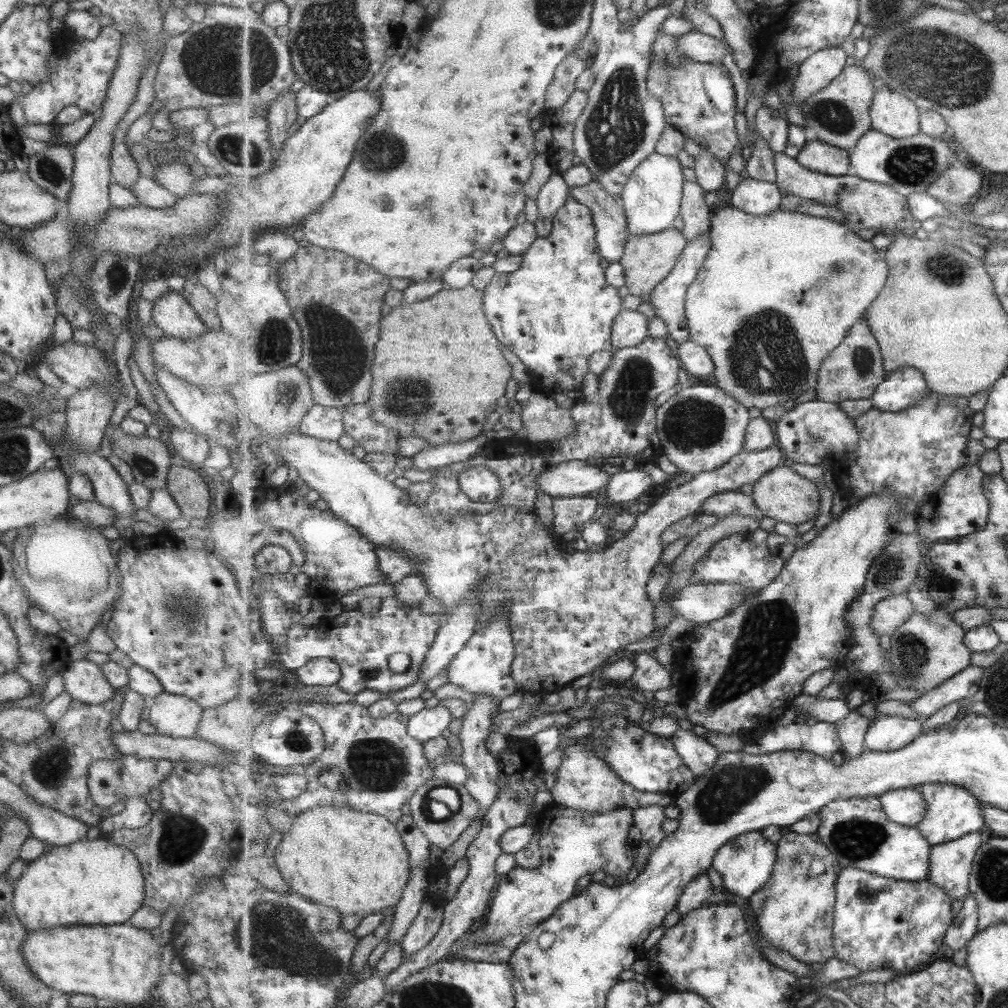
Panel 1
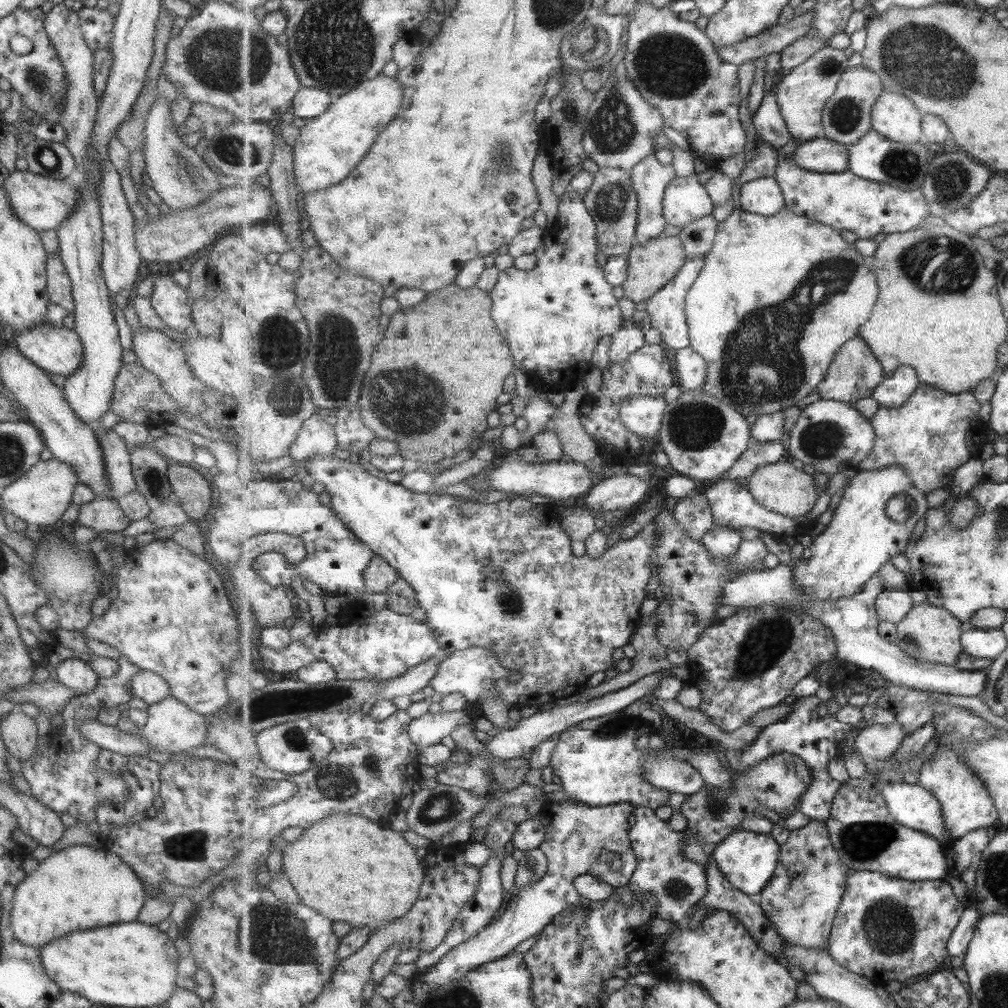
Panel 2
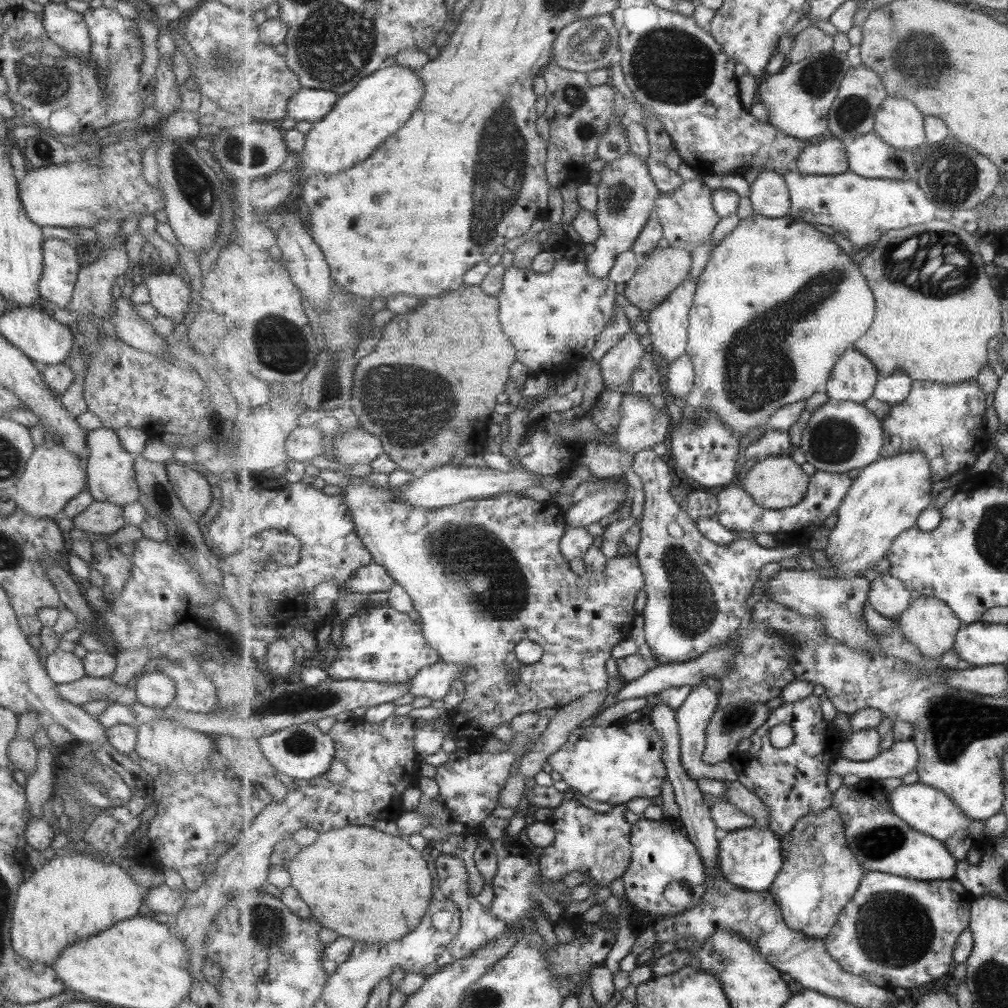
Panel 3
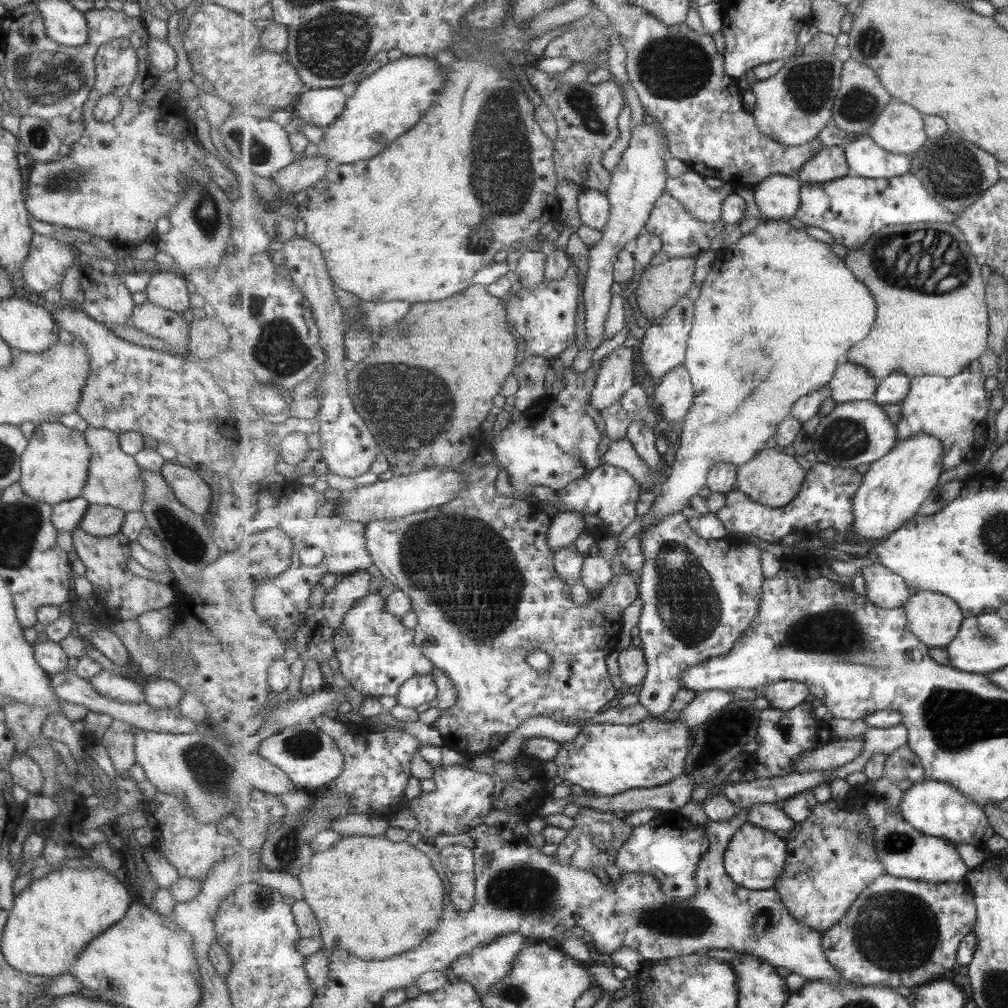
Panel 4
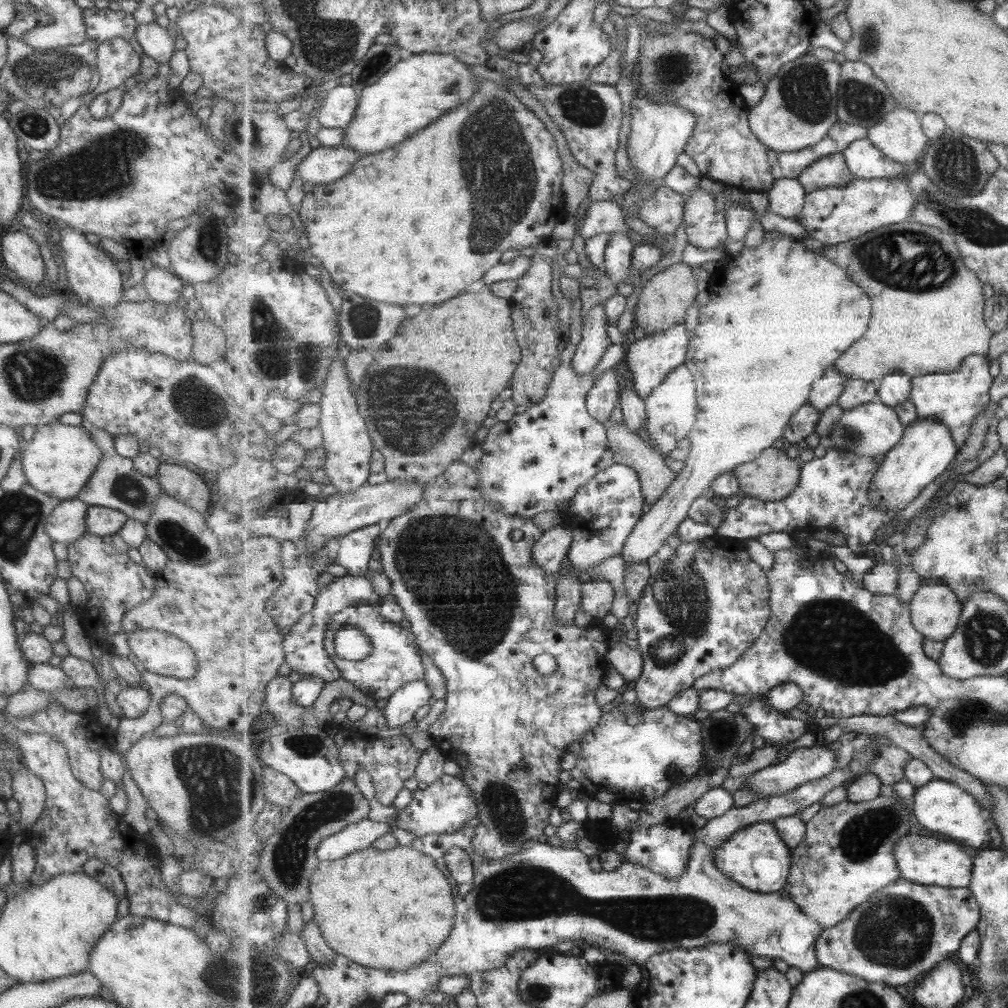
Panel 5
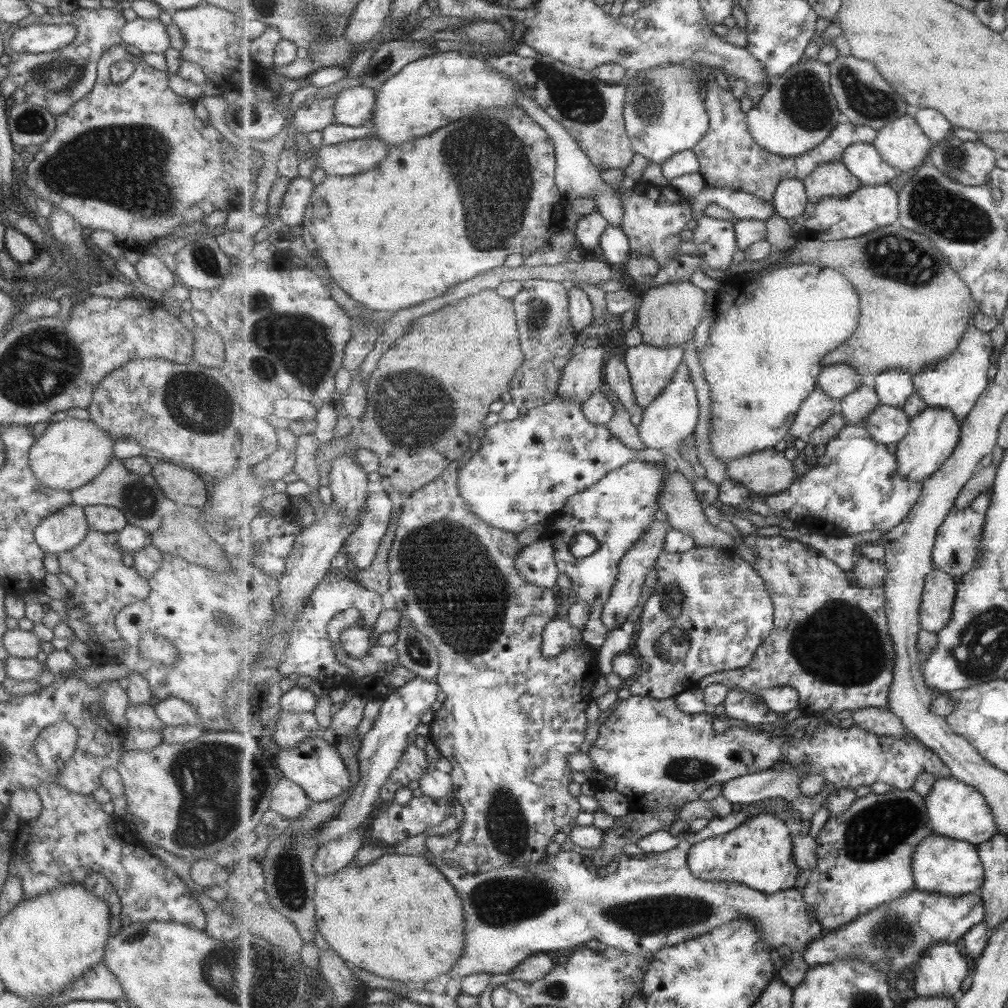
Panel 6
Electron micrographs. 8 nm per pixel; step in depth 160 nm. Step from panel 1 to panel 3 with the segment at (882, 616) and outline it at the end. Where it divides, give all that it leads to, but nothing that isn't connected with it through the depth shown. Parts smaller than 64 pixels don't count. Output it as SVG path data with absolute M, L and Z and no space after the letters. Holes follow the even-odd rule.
M884 574L870 582L868 602L886 618L899 618L912 601L911 591L900 578Z

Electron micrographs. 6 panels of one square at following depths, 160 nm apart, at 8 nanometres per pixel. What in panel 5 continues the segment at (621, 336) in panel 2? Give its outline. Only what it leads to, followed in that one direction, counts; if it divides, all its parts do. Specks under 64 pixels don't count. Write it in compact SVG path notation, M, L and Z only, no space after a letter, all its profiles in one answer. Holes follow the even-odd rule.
M615 368L604 371L595 381L588 394L588 412L598 422L609 424L617 402L621 400L621 387L615 374Z

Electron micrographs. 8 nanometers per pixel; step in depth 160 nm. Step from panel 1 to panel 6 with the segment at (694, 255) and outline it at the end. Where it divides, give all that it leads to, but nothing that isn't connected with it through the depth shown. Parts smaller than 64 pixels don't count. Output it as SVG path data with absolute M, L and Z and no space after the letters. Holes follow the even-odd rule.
M640 344L628 347L624 356L632 378L635 401L645 410L671 385L681 366L685 346L659 348Z

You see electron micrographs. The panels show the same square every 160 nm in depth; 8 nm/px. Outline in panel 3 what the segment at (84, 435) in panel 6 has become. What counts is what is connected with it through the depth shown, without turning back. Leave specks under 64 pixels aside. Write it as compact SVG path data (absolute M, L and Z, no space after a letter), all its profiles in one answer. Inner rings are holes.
M44 433L43 444L34 446L25 468L9 491L17 508L33 518L52 518L60 516L60 510L86 486L84 464L75 454L65 450L53 435Z

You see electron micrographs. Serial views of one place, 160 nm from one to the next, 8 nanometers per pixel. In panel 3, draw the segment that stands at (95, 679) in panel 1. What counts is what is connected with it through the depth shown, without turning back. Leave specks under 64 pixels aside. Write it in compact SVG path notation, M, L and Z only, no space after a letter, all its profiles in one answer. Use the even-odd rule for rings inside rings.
M56 647L45 658L44 670L56 684L67 684L85 676L81 658Z

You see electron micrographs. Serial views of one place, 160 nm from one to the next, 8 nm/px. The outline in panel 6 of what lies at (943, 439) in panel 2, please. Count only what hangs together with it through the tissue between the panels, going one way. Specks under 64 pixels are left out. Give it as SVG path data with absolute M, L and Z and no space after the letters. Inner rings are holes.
M974 324L971 325L953 354L933 361L928 367L914 375L916 394L927 402L929 408L951 410L957 422L963 424L975 409L975 405L980 401L985 390L988 390L989 384L992 383L987 374L993 364L991 356L994 350L997 348L994 346L992 333L979 330Z

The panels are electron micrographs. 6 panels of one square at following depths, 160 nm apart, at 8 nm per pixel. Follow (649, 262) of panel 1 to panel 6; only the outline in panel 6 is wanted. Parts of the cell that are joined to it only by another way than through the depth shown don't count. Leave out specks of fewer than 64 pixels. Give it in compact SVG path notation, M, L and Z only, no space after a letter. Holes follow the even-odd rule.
M690 281L673 282L659 288L651 288L642 297L634 325L642 332L644 343L649 346L685 346L695 336L697 326L705 316L706 291Z

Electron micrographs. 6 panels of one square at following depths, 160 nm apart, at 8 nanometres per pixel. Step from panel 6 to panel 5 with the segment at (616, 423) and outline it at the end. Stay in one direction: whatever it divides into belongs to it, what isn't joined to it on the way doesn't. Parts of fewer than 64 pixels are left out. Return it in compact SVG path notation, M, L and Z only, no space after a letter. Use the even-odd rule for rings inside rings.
M626 423L608 427L608 440L611 450L615 452L616 464L625 464L640 475L646 502L653 507L658 500L665 496L668 488L677 480L677 473L673 472L672 468L667 465L665 456L651 448L650 441L645 442L639 434L633 434L633 430Z

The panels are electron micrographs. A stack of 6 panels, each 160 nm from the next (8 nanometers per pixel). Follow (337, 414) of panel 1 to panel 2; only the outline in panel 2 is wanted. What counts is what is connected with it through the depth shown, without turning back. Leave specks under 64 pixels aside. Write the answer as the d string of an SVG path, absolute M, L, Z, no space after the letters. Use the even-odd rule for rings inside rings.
M315 414L303 424L300 436L290 449L290 457L299 464L311 457L333 456L338 448L337 432L325 422L327 416Z

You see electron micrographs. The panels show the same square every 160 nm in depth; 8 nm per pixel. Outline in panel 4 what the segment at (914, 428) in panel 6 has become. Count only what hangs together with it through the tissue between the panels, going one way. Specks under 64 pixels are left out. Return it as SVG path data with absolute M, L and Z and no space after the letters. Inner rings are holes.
M917 434L909 437L907 440L899 441L890 454L887 454L881 460L870 465L870 468L864 475L864 481L861 488L857 491L854 502L855 521L853 521L853 531L850 537L851 541L867 542L872 544L873 540L885 540L891 533L897 532L902 528L907 520L912 520L919 510L919 506L929 498L931 490L937 490L939 476L943 474L943 444L941 439L931 434Z

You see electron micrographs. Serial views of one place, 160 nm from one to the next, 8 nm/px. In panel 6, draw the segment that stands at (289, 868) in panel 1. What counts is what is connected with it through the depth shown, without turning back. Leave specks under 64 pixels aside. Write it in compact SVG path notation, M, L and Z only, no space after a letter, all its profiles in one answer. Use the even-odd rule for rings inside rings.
M387 852L371 865L351 864L346 869L320 878L316 885L318 933L352 966L395 981L431 982L452 972L464 956L465 908L453 884L428 857Z

